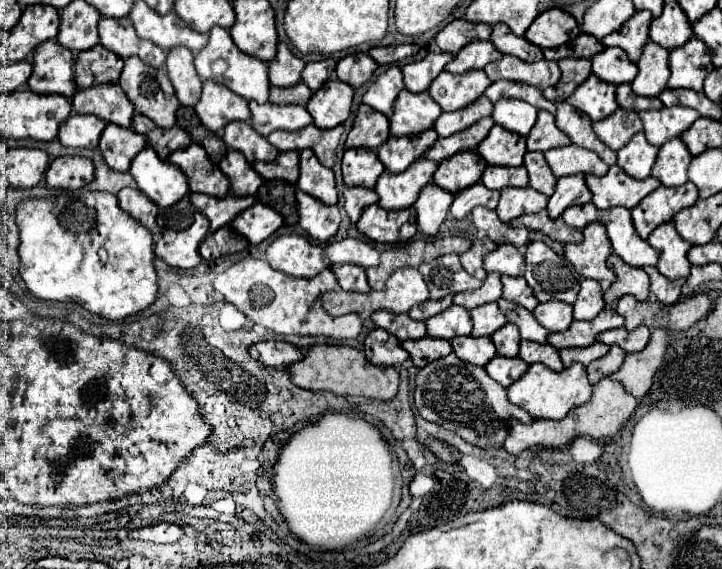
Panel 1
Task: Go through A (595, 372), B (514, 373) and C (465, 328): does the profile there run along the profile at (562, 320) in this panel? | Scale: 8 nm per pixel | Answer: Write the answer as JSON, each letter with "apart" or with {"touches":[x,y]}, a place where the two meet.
{"A":"apart","B":"apart","C":"apart"}

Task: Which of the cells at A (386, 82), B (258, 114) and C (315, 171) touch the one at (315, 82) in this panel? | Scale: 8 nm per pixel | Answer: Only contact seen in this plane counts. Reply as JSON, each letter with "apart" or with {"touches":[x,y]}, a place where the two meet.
{"A":"apart","B":"apart","C":"apart"}

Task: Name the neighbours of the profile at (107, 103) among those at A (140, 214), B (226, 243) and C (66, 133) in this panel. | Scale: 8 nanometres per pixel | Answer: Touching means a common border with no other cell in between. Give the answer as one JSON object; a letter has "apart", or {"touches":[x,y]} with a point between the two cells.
{"A":"apart","B":"apart","C":{"touches":[91,114]}}

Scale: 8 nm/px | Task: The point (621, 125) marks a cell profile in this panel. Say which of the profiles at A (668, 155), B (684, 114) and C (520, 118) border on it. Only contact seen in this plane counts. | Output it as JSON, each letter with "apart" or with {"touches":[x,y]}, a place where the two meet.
{"A":"apart","B":{"touches":[641,121]},"C":"apart"}

